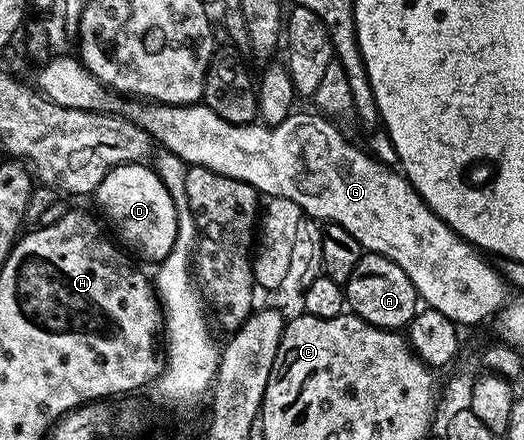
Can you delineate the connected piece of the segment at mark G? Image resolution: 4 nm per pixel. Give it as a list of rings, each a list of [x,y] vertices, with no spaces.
[[[74,54],[71,55],[59,55],[56,59],[49,60],[39,71],[38,90],[57,105],[65,105],[65,109],[122,115],[124,119],[145,129],[145,133],[149,133],[162,150],[171,151],[188,165],[204,167],[213,173],[240,179],[258,191],[260,196],[288,199],[301,205],[303,212],[316,221],[336,223],[341,225],[341,229],[349,229],[349,233],[357,237],[364,252],[384,255],[389,261],[399,265],[416,287],[418,298],[426,306],[437,309],[437,313],[445,313],[445,317],[449,317],[456,325],[479,323],[487,318],[490,320],[498,315],[499,310],[508,302],[508,280],[500,275],[492,264],[490,267],[472,244],[461,238],[450,225],[441,221],[427,208],[426,201],[415,192],[407,178],[386,163],[379,162],[366,150],[363,149],[363,152],[361,148],[354,147],[347,140],[350,138],[330,118],[319,113],[292,113],[288,119],[281,121],[281,125],[273,128],[258,122],[230,123],[217,117],[217,113],[213,113],[213,109],[209,109],[201,101],[169,105],[124,97],[106,87]]]

